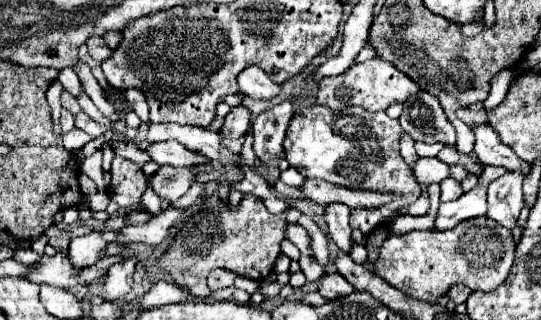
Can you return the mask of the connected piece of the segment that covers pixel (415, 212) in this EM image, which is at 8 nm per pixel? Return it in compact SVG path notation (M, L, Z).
M422 186L422 196L414 204L409 204L400 208L401 215L411 215L411 216L422 216L425 215L430 208L430 201L428 199L428 194Z

